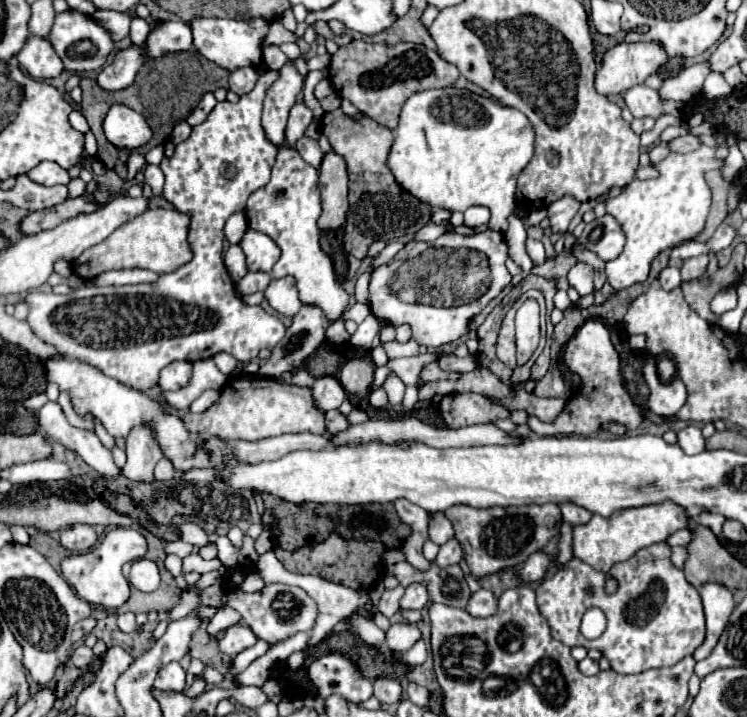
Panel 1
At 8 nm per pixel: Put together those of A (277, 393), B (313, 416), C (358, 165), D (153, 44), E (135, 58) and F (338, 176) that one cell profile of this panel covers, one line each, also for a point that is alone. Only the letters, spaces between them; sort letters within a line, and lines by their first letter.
A B
C
D
E
F

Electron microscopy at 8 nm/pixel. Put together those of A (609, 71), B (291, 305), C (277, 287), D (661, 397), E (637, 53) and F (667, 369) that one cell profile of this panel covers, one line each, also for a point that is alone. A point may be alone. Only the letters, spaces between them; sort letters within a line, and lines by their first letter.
A E
B C
D
F

